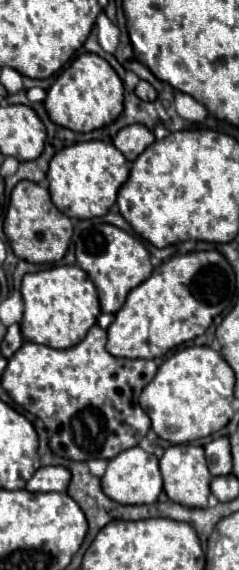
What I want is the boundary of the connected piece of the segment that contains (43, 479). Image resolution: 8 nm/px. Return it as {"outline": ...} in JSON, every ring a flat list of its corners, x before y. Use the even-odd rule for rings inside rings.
{"outline":[[39,467,35,475,27,481,27,491,31,493,49,493,65,491,69,485,71,473,65,467]]}

